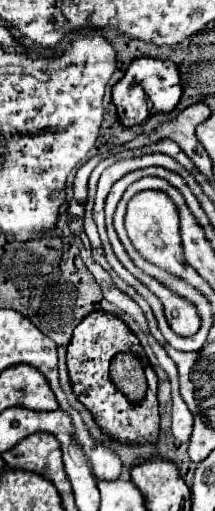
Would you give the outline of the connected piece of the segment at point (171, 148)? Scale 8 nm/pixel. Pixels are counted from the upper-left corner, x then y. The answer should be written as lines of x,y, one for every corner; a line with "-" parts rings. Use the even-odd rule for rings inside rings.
166,139
166,141
160,141
160,143
156,143
156,145
150,145
150,147
142,147
142,149
138,149
138,151
134,151
134,155
136,157
140,157
140,155
146,155
146,153
164,153
164,155
170,155
172,159
176,159
182,167
186,167
188,171
194,171
194,165
192,165
192,161
184,155
184,151
174,143
174,141
170,141
170,139

